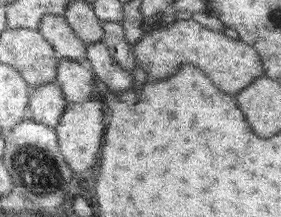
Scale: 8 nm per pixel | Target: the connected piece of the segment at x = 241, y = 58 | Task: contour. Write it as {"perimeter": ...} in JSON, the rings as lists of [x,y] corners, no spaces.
{"perimeter":[[[193,19],[167,22],[163,28],[145,32],[133,49],[140,67],[157,79],[175,75],[184,64],[193,64],[225,93],[239,93],[265,73],[263,61],[254,47],[229,38],[224,32],[207,29]]]}

